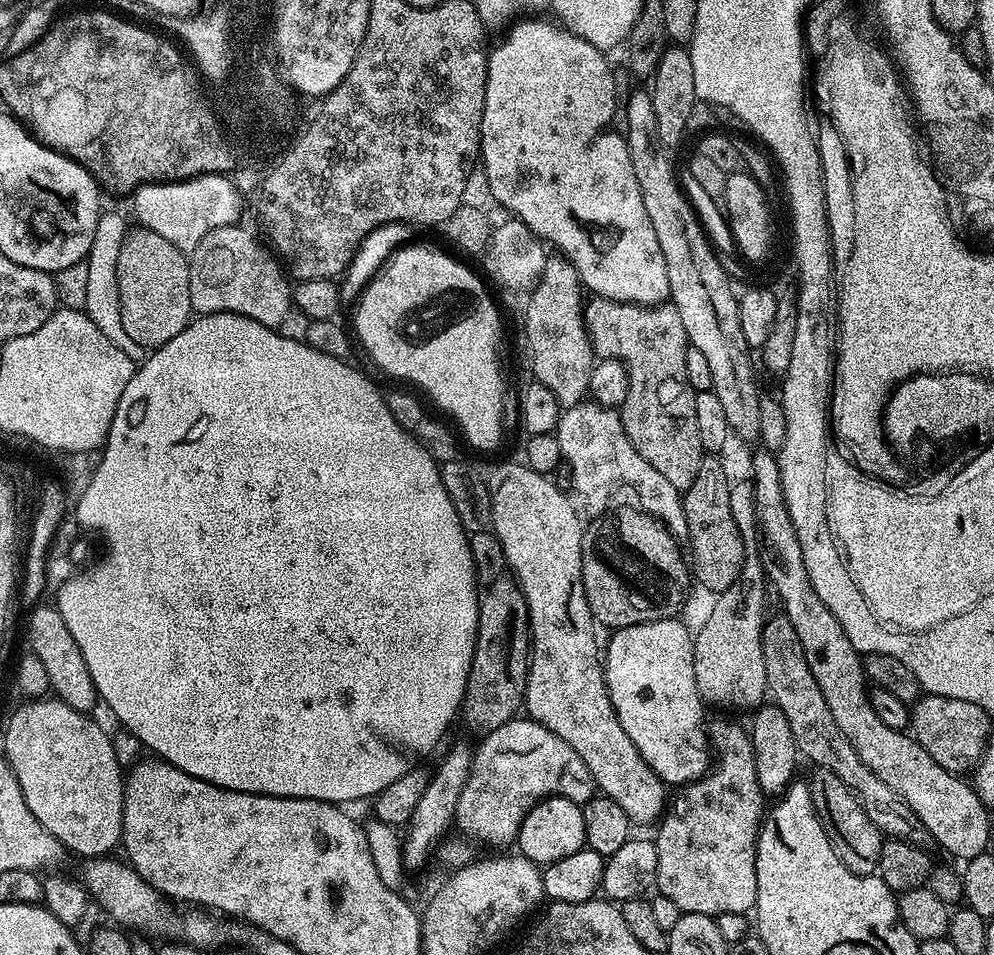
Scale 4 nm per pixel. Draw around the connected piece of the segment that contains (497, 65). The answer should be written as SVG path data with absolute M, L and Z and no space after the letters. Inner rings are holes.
M524 18L519 22L513 23L512 28L508 32L508 37L497 46L493 52L487 53L488 58L488 77L486 78L486 106L482 110L482 126L480 127L480 160L482 161L482 168L484 164L484 176L488 179L488 188L492 191L492 196L501 204L502 207L508 211L515 219L521 220L530 231L539 237L540 240L553 244L555 251L559 255L563 256L565 260L569 260L574 266L576 273L580 275L580 283L585 289L588 288L597 297L605 300L620 300L624 304L643 304L645 306L655 306L665 303L669 299L668 295L668 279L666 278L666 258L662 258L662 246L658 246L658 234L654 234L654 225L650 223L650 214L646 214L646 205L642 202L642 190L638 186L638 178L634 178L634 166L630 166L630 150L628 149L628 143L624 141L623 135L619 131L616 132L604 132L604 127L612 120L612 115L617 115L618 112L618 100L616 104L616 80L612 77L612 68L608 65L609 58L603 51L595 48L590 42L584 41L582 37L576 36L574 33L569 32L568 29L561 26L559 23L547 24L546 21L540 20L544 18Z

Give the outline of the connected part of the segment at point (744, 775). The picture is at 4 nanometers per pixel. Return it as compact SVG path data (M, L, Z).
M716 720L707 725L706 735L710 741L711 751L720 761L715 761L714 767L707 774L698 780L693 780L681 787L680 792L676 796L676 801L671 801L670 807L663 813L662 819L659 821L658 827L655 829L654 843L656 853L658 854L658 870L656 871L655 887L658 889L659 895L670 898L670 902L674 902L674 906L680 908L681 913L693 912L694 914L706 914L713 918L726 914L727 912L751 913L756 906L756 839L760 837L760 826L766 815L766 794L760 788L758 782L758 774L756 773L756 759L754 758L754 746L752 738L747 727L744 728L740 724L735 724L732 720Z

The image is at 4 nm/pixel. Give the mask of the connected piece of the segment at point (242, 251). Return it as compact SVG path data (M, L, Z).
M235 224L206 233L190 254L190 268L186 283L189 307L197 315L210 312L232 312L261 322L268 328L278 327L293 305L293 289L277 257L248 230Z

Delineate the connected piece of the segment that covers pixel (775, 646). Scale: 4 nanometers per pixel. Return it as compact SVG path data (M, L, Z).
M783 614L769 615L761 630L762 655L765 658L767 691L777 708L786 714L790 721L790 730L794 730L796 751L801 757L813 760L813 765L830 770L830 774L838 774L842 782L860 800L864 812L874 822L874 826L888 838L903 838L909 842L920 842L926 833L922 822L900 799L898 793L890 790L866 762L856 752L856 747L838 730L838 722L834 722L834 714L830 714L830 706L826 706L826 698L822 698L822 690L818 682L814 682L814 674L810 674L810 666L806 666L806 658L802 654L802 642L798 642L798 630L794 630L790 618Z

